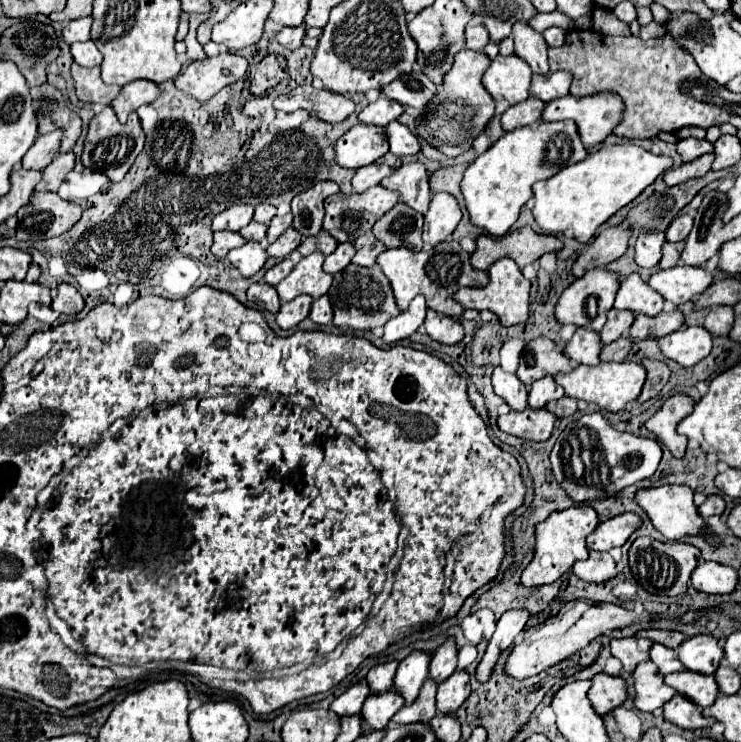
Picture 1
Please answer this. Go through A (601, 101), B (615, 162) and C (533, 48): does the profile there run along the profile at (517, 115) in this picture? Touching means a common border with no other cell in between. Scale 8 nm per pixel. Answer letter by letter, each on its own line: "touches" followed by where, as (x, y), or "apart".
A: touches (543, 111)
B: apart
C: apart

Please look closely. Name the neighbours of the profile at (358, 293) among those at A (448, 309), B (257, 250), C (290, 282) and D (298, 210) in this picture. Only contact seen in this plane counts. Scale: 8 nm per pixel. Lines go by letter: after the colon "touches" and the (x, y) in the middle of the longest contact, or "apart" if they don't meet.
A: touches (391, 285)
B: apart
C: touches (331, 283)
D: apart

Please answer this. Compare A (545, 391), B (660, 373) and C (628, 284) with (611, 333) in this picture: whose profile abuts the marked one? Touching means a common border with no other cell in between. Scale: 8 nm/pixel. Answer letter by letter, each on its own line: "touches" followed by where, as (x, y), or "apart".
A: apart
B: apart
C: touches (625, 309)

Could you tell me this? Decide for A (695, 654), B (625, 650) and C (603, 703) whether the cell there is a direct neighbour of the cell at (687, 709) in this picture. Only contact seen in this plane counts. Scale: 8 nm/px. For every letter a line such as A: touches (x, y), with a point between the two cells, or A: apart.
A: apart
B: apart
C: apart

